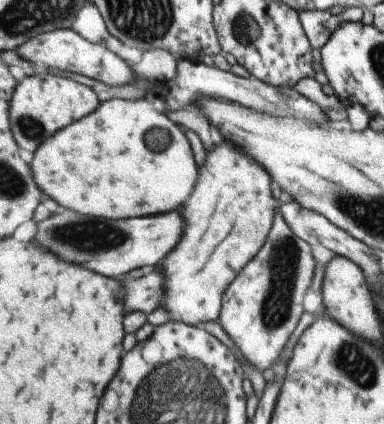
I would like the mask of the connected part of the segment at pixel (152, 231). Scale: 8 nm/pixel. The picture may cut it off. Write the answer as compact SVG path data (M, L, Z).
M65 210L63 214L51 216L37 224L35 242L61 254L67 262L83 262L89 270L103 274L105 278L119 279L137 268L155 268L161 258L179 242L181 238L181 214L171 210L157 216L129 218L129 220L103 220L89 218Z

